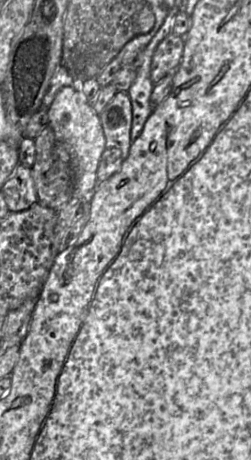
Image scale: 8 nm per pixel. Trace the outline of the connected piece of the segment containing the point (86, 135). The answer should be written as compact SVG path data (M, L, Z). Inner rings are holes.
M65 86L61 88L47 109L48 125L55 134L56 141L65 147L70 155L73 170L74 191L77 198L91 198L97 181L98 165L105 148L105 136L100 116L89 104L89 99L78 86Z

